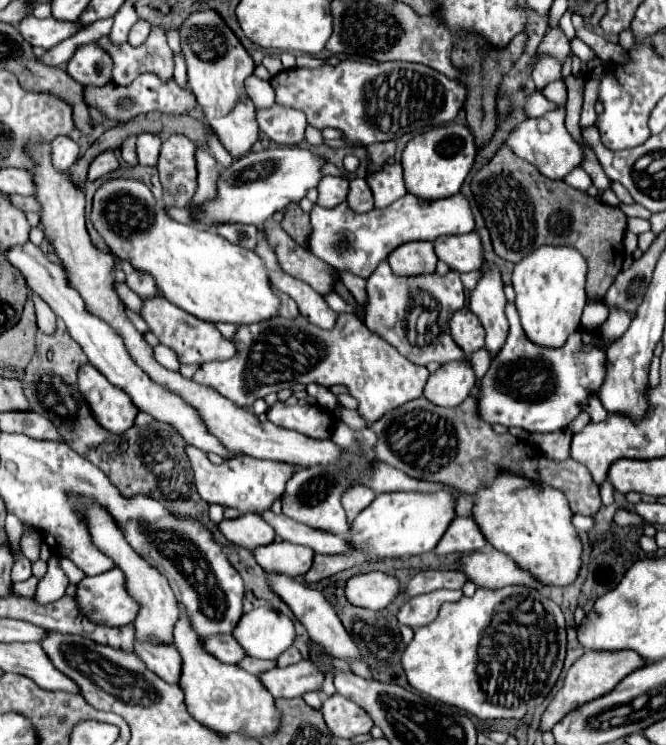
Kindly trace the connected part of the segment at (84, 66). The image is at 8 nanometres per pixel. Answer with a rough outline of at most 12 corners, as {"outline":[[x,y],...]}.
{"outline":[[95,43],[81,45],[67,73],[81,85],[105,85],[111,57]]}

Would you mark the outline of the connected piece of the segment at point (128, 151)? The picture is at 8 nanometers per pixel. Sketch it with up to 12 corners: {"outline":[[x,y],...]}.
{"outline":[[129,137],[121,145],[123,159],[129,165],[137,165],[135,137]]}

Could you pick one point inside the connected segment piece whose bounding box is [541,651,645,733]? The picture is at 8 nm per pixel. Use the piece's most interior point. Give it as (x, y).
(595, 673)

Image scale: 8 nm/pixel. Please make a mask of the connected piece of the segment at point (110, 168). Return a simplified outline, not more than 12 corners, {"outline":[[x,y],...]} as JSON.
{"outline":[[105,151],[93,159],[89,181],[111,175],[119,169],[113,151]]}

